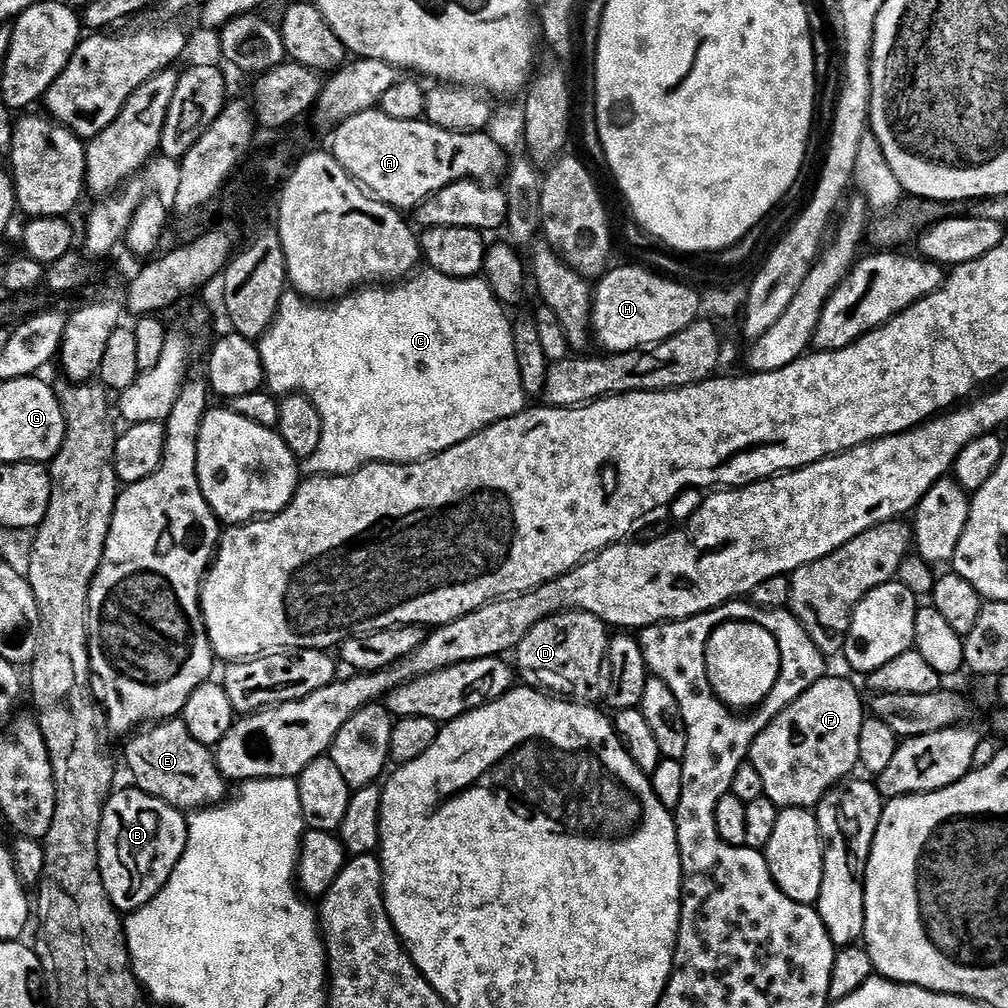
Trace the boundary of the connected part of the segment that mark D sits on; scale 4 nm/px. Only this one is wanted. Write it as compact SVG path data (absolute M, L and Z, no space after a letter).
M559 612L557 616L537 619L533 624L536 625L533 628L531 625L525 631L522 642L514 650L514 664L519 675L520 672L524 675L523 683L528 686L539 686L561 698L593 706L607 701L608 695L612 693L612 671L608 661L609 625L590 612Z

